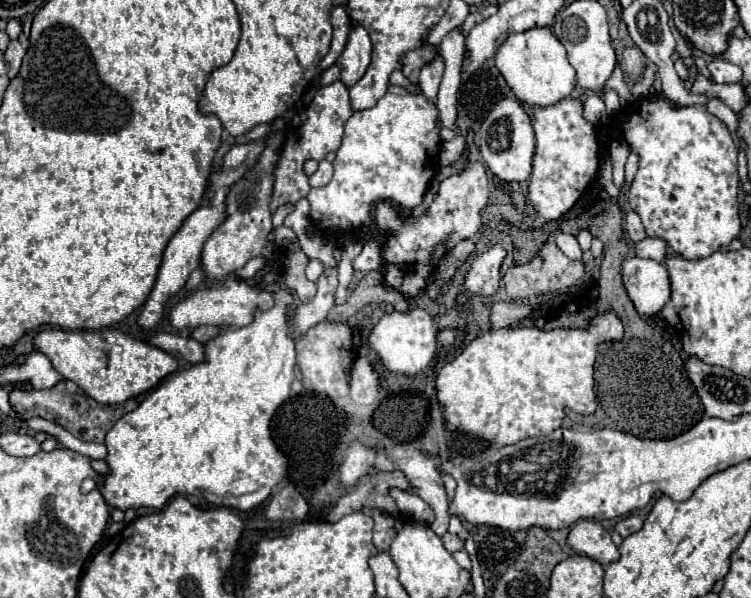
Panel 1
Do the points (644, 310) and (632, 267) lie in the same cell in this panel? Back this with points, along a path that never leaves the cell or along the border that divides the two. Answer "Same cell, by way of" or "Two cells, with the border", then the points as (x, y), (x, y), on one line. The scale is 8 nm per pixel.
Same cell, by way of (644, 300), (645, 268), (635, 261)

